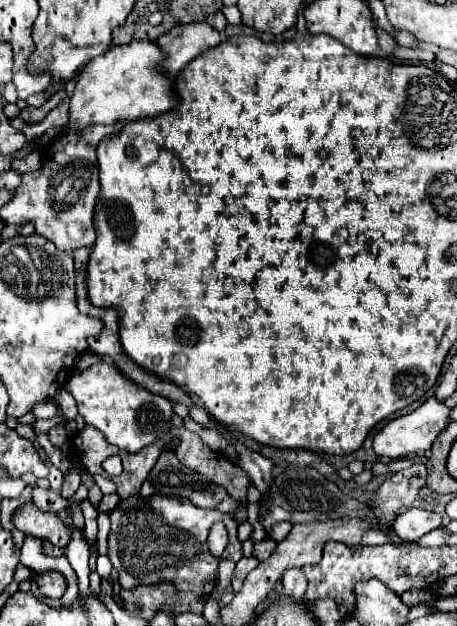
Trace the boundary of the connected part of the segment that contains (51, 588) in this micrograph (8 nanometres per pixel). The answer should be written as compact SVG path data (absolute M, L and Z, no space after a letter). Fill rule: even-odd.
M50 571L50 573L42 573L38 577L38 589L44 597L48 599L60 599L66 591L66 577L62 573L56 573L56 571Z

